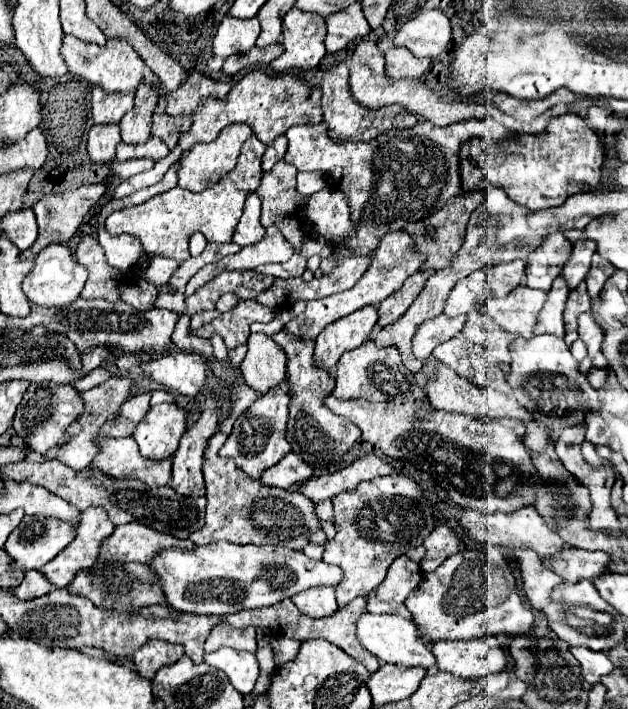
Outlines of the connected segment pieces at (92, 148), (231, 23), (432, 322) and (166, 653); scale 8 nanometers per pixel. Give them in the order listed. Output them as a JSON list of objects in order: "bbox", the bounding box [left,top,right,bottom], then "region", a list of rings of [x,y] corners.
[{"bbox":[88,123,120,163],"region":[[[114,123],[94,125],[88,133],[88,155],[96,163],[108,163],[114,159],[118,143],[120,143],[118,125],[114,125]]]},{"bbox":[214,15,260,59],"region":[[[226,15],[214,37],[214,55],[226,59],[234,53],[250,51],[260,35],[260,23],[252,19],[236,19]]]},{"bbox":[412,313,466,361],"region":[[[444,313],[436,315],[434,319],[428,319],[414,333],[414,345],[412,345],[414,357],[420,361],[428,359],[432,355],[434,347],[438,347],[440,343],[444,343],[460,333],[460,329],[464,327],[464,321],[466,321],[466,315],[446,317]]]},{"bbox":[134,641,184,679],"region":[[[148,641],[138,651],[134,651],[134,667],[144,679],[154,679],[154,673],[164,667],[176,663],[184,655],[182,645],[174,645],[168,641]]]}]

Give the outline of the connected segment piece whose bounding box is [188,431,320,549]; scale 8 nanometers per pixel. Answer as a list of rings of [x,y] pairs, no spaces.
[[[216,433],[204,449],[204,479],[206,479],[206,523],[202,529],[188,535],[194,545],[208,545],[214,541],[230,541],[234,545],[280,545],[290,549],[304,549],[310,535],[320,529],[320,519],[314,515],[312,501],[288,489],[276,489],[250,479],[232,459],[218,455],[226,435]]]

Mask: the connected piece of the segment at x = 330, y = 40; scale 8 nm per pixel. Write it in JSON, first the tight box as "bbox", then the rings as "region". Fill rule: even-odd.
{"bbox":[324,1,372,53],"region":[[[360,1],[352,3],[344,11],[328,15],[326,25],[328,25],[328,35],[326,35],[324,43],[326,43],[328,53],[336,53],[340,49],[346,49],[350,41],[362,39],[372,31],[364,13],[362,13]]]}

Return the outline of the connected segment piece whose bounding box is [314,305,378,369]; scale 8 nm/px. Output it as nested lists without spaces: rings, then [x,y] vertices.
[[[368,305],[330,323],[316,337],[316,349],[314,349],[316,365],[322,369],[332,369],[342,357],[342,353],[360,347],[368,339],[376,321],[378,321],[376,307]]]

